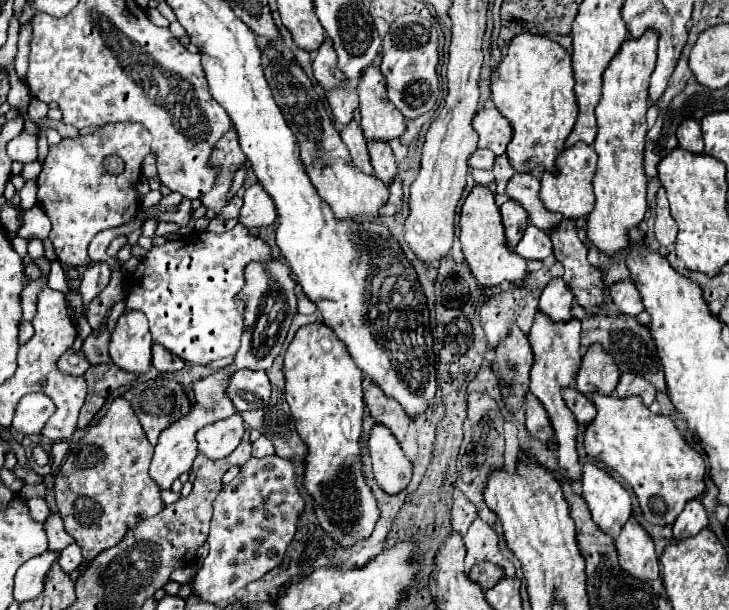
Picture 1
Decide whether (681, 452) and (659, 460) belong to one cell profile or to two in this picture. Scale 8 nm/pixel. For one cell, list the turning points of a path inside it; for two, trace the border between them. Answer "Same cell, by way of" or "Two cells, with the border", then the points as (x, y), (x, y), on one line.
Same cell, by way of (669, 454)

